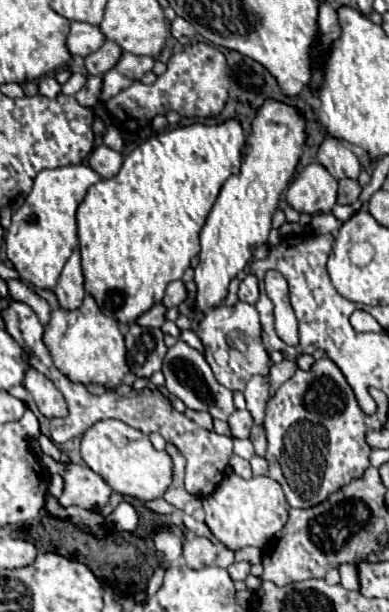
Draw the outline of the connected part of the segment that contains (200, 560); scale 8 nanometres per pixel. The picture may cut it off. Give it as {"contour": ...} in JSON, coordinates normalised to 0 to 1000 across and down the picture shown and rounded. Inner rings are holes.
{"contour":[[[494,879],[473,886],[468,908],[488,928],[545,925],[555,915],[555,892],[535,879]]]}

